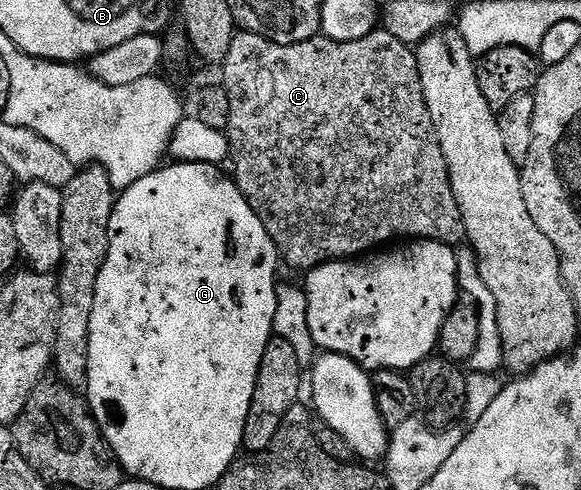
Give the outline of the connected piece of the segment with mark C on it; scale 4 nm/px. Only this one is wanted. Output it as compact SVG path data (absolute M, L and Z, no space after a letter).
M376 28L369 36L352 42L338 42L316 36L296 46L286 46L273 40L265 40L265 36L239 32L236 33L233 44L229 44L229 56L225 56L221 70L221 84L227 89L231 109L225 133L231 143L229 162L230 165L235 165L233 181L239 185L239 191L245 195L253 212L257 212L261 224L265 224L265 232L269 232L280 259L286 265L288 262L295 270L310 272L317 266L324 266L326 262L351 260L376 248L386 247L396 240L428 238L434 242L448 244L464 241L461 208L457 208L457 196L453 196L453 184L449 180L445 156L441 152L439 137L429 116L429 108L425 104L419 60L416 51L397 40L397 36L385 29Z

